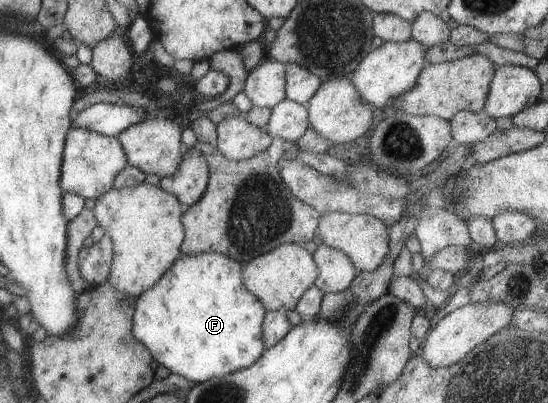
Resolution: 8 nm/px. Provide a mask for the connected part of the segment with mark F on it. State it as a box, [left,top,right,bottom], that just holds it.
[132,254,266,384]

